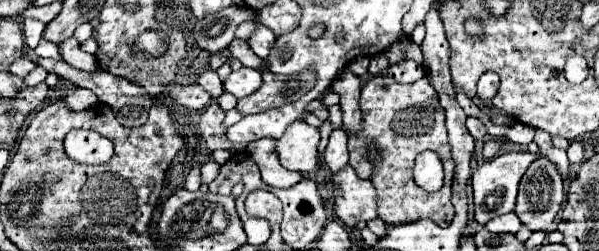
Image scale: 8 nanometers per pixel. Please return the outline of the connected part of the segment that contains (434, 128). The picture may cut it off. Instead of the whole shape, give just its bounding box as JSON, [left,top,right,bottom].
[347,76,455,226]

